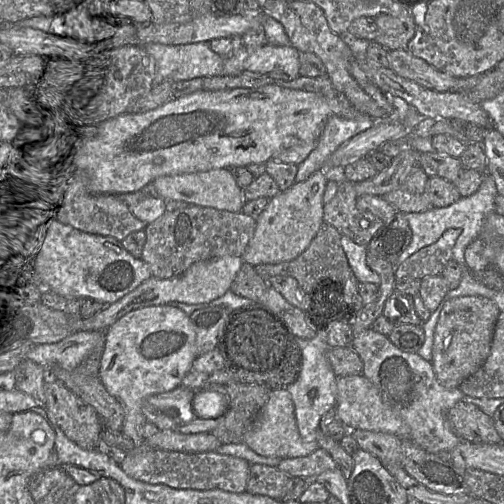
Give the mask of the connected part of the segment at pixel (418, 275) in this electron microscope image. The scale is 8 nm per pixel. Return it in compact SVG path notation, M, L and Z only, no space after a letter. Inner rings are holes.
M459 229L446 230L437 242L418 250L399 264L395 278L421 280L441 275L448 262L453 260L453 247L459 234Z

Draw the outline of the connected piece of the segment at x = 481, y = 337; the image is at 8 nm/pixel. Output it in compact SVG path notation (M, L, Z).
M481 296L455 297L444 303L434 331L431 361L442 386L458 388L483 365L490 354L499 313L492 300Z

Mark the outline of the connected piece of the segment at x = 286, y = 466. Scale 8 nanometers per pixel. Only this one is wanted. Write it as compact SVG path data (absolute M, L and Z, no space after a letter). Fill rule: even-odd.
M321 447L307 456L284 458L277 466L277 468L292 477L311 480L319 474L337 467L338 465L332 456Z

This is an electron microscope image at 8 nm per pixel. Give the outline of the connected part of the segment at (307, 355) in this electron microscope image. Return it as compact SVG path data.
M319 332L312 339L296 337L296 342L302 354L302 367L297 380L288 385L295 407L295 418L297 428L302 439L306 442L315 441L318 438L318 427L322 416L335 407L337 387L337 376L335 375L327 357L326 352L330 348L322 332Z

